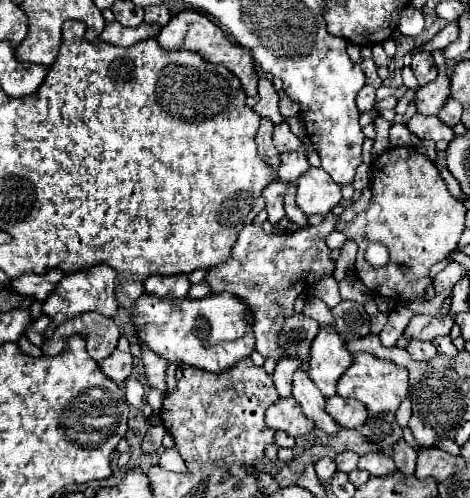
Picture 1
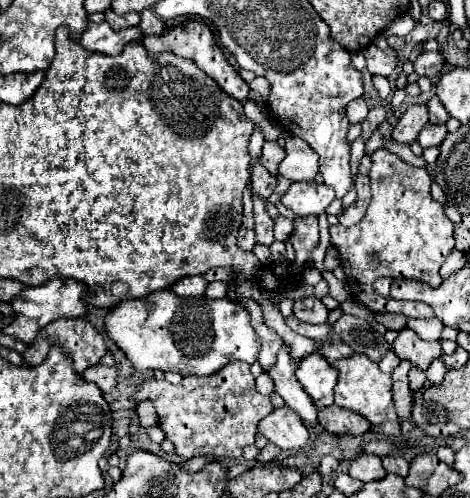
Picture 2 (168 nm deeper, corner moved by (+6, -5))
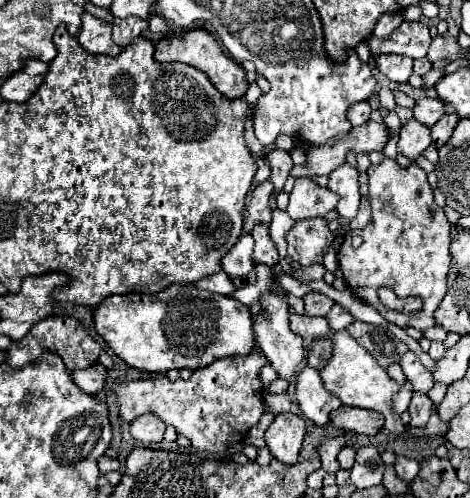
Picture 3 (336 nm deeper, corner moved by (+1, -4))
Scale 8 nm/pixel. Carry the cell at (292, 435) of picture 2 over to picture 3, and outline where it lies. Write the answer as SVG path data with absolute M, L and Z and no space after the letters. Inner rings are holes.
M287 412L275 416L265 432L265 442L275 460L283 464L295 464L299 448L305 436L305 420Z

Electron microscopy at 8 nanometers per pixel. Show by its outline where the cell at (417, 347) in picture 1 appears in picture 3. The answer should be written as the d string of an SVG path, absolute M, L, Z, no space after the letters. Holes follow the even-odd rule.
M413 394L411 398L411 404L409 404L409 414L411 414L411 422L409 426L415 426L415 428L423 428L427 424L427 420L431 418L431 412L433 412L433 406L431 406L431 400L425 396L425 394Z

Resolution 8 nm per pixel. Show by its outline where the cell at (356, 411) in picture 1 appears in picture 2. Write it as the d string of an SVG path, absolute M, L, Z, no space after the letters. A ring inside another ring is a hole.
M330 405L322 411L318 411L320 425L332 433L332 435L364 435L370 429L370 421L364 419L358 413L352 413L350 409L342 409L338 405Z

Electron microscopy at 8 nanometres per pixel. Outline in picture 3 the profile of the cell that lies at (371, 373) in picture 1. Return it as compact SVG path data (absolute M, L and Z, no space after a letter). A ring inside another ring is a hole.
M347 330L333 334L333 356L331 360L319 370L323 384L331 394L335 394L343 404L357 406L357 408L369 408L375 412L381 412L385 416L385 428L391 434L403 434L405 426L401 422L401 416L393 412L391 398L399 392L397 382L377 364L377 360L361 346Z

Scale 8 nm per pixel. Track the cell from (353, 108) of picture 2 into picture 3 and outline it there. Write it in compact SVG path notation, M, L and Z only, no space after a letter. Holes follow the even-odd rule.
M357 102L353 104L349 110L347 110L347 116L349 116L349 122L353 126L361 126L369 120L369 114L371 114L371 106L369 102Z

